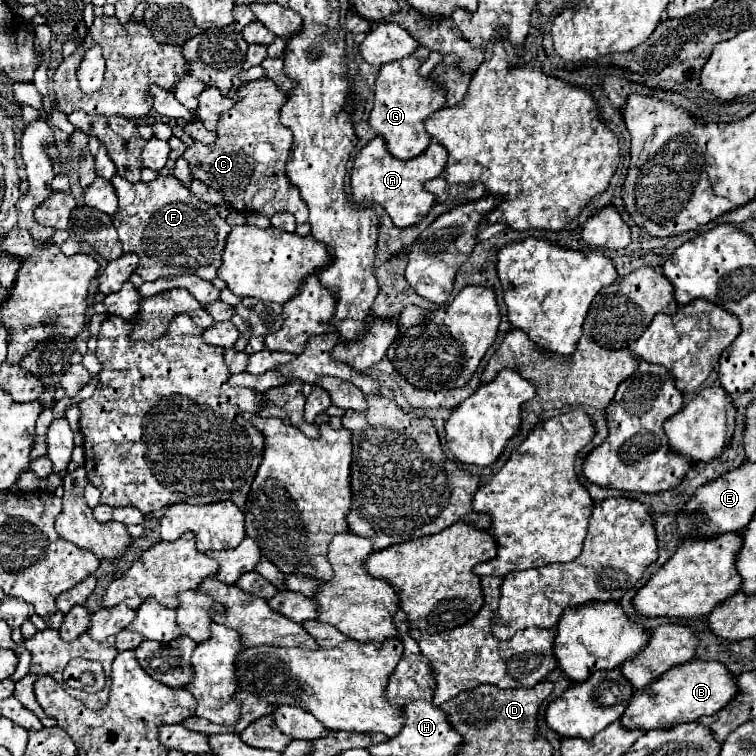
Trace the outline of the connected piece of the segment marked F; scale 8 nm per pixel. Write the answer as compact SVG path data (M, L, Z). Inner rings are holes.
M120 176L112 178L112 184L118 194L120 210L114 220L114 228L118 230L120 244L124 252L136 254L140 258L138 274L146 280L158 280L158 278L170 278L170 276L180 276L180 274L196 274L204 280L214 280L216 272L222 262L222 252L224 252L224 242L226 236L230 234L232 226L218 216L216 208L200 202L186 186L182 186L174 176L160 176L154 182L128 182Z

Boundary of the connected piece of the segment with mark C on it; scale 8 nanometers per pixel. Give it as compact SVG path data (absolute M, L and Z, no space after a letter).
M262 78L244 84L238 96L240 98L236 100L236 106L220 116L216 128L218 134L216 142L212 146L194 142L194 146L190 146L182 158L188 160L188 164L192 166L194 178L206 182L214 190L220 190L232 208L260 212L262 216L268 218L272 218L278 212L292 212L296 216L296 222L304 224L308 220L308 208L300 198L298 188L286 176L286 158L290 154L290 140L288 140L288 128L280 124L280 108L288 100L288 94L280 92L280 88L270 78Z

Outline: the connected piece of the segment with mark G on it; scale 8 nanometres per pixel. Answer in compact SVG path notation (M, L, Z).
M404 58L390 64L384 64L376 78L374 92L374 108L370 112L370 126L374 132L384 136L388 152L400 160L412 160L420 156L428 144L432 142L430 134L424 128L424 120L428 114L444 108L444 86L436 86L430 76L420 76L418 70L424 60Z

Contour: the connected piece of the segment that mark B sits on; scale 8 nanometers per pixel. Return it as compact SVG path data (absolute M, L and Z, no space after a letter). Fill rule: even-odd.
M690 660L664 672L656 682L644 690L636 690L624 716L620 718L626 728L672 728L682 722L696 722L706 714L716 714L736 696L736 680L728 674L726 666L706 660Z

